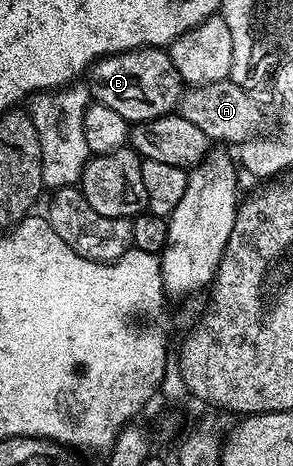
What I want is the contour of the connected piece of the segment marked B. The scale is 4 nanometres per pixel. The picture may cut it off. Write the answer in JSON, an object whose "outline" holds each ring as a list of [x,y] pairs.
{"outline":[[[140,46],[138,50],[126,50],[99,58],[88,69],[85,81],[94,101],[113,108],[128,124],[148,122],[172,113],[183,99],[185,83],[181,72],[173,68],[173,60],[166,49]]]}

